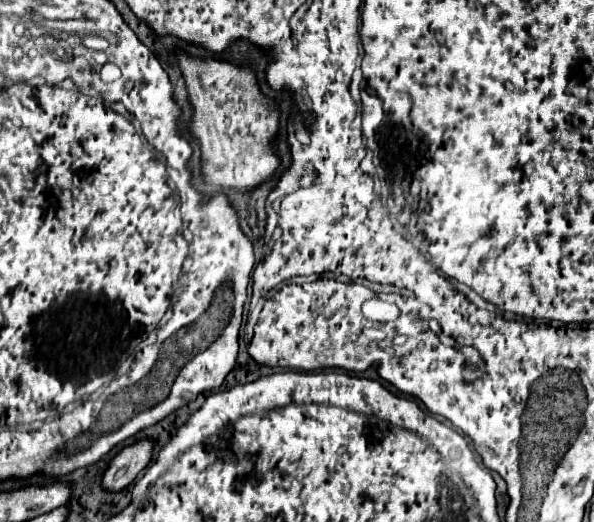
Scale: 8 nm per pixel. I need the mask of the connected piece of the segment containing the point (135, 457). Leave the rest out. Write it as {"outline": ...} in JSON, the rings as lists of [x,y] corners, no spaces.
{"outline":[[[139,439],[123,447],[107,467],[103,487],[107,491],[123,491],[127,485],[131,485],[137,479],[137,475],[151,463],[153,449],[153,439]]]}

